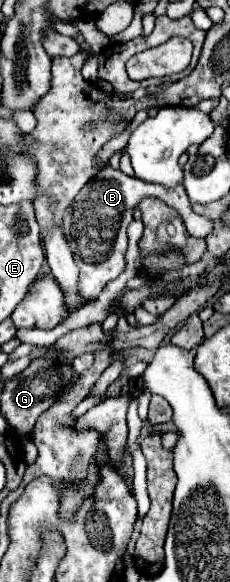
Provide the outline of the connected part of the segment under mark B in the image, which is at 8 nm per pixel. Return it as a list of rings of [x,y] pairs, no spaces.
[[[104,166],[92,180],[86,184],[74,202],[66,208],[64,212],[64,232],[66,240],[70,240],[70,248],[74,252],[74,258],[80,264],[80,282],[78,282],[78,292],[84,296],[86,302],[98,298],[102,288],[120,276],[124,270],[124,254],[128,248],[128,236],[126,228],[134,220],[134,208],[140,204],[144,198],[158,198],[166,202],[168,206],[176,208],[180,216],[186,222],[186,228],[190,236],[204,238],[210,232],[210,222],[204,216],[198,216],[192,210],[192,204],[188,200],[188,194],[182,184],[176,188],[166,188],[160,184],[148,184],[144,180],[138,180],[134,176],[126,176],[122,170],[114,170],[112,166]]]

